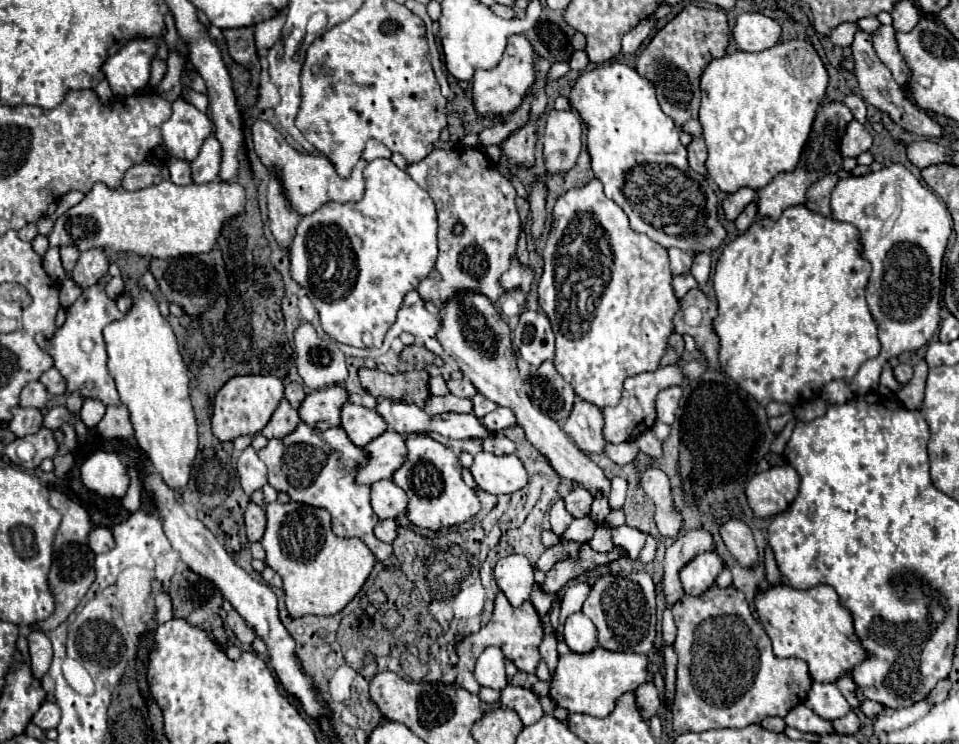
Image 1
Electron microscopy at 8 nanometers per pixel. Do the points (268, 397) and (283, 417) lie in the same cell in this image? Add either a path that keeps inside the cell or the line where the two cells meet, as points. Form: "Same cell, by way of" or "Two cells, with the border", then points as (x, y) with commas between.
Two cells, with the border (261, 433), (272, 419), (272, 414), (276, 411), (284, 397)

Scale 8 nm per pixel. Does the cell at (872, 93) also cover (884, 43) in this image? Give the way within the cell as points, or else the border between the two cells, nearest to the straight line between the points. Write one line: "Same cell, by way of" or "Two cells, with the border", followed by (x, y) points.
Two cells, with the border (873, 36), (873, 45), (878, 58), (892, 71), (894, 80), (900, 86), (906, 87)

